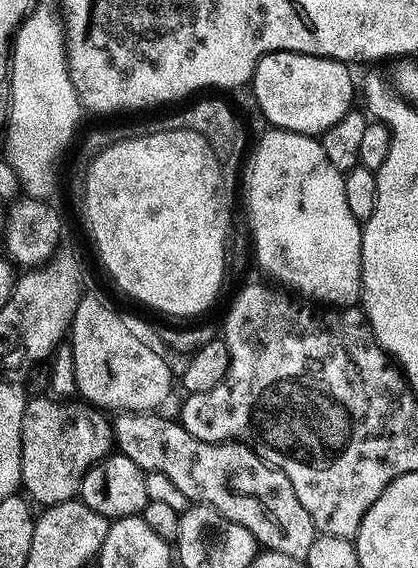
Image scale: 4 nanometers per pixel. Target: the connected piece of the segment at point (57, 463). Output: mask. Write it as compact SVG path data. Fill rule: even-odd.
M49 396L32 397L26 403L21 431L21 488L34 505L40 506L74 499L87 470L115 448L113 425L102 411Z

